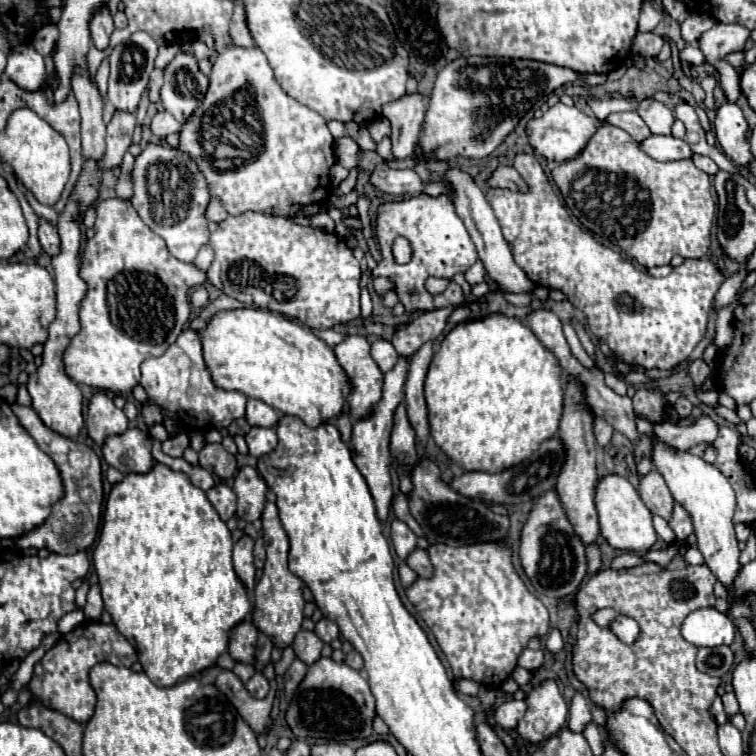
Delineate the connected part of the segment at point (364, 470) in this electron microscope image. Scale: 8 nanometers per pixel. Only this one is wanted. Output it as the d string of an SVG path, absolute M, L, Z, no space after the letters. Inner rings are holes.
M404 356L398 358L398 364L384 374L384 392L380 402L376 402L372 406L370 416L364 416L360 420L354 422L354 430L352 430L352 440L350 440L350 448L354 452L354 464L360 470L360 474L366 478L370 494L376 502L376 510L380 520L384 522L388 516L388 508L390 508L390 500L392 500L392 484L390 484L390 470L388 470L388 440L390 440L390 430L392 430L392 420L394 420L394 410L400 406L400 402L404 400L404 382L408 376L408 360Z

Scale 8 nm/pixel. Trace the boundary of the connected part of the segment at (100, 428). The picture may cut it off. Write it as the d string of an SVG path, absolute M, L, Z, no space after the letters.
M100 392L90 400L86 428L88 428L88 436L98 446L104 446L108 436L124 434L128 430L128 418L124 416L122 410L118 410L112 404L112 398Z

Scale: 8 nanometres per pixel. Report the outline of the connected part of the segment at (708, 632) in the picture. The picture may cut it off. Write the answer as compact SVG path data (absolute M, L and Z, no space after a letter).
M700 608L688 614L682 624L682 636L698 648L716 648L722 644L730 646L734 634L734 624L716 608Z

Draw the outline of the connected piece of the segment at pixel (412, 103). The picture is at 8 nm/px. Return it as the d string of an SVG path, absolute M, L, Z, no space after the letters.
M422 92L406 94L394 102L384 104L382 114L392 124L392 152L394 158L404 160L412 156L414 146L420 136L420 128L424 124L426 114L426 98Z

